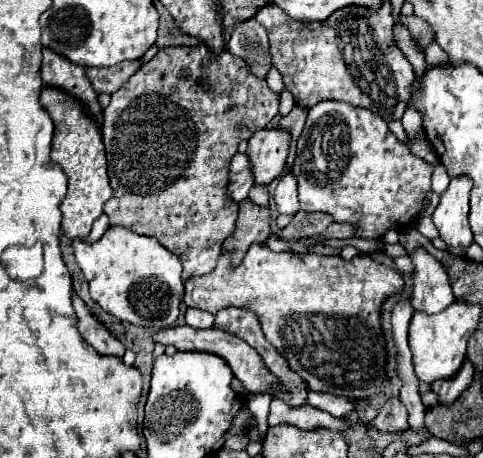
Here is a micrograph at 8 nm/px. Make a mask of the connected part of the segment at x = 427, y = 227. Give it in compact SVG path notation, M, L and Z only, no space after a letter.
M423 217L423 219L421 219L421 223L419 223L419 231L421 231L421 235L425 235L427 239L435 239L435 237L439 237L439 231L437 231L437 227L433 225L431 217Z

